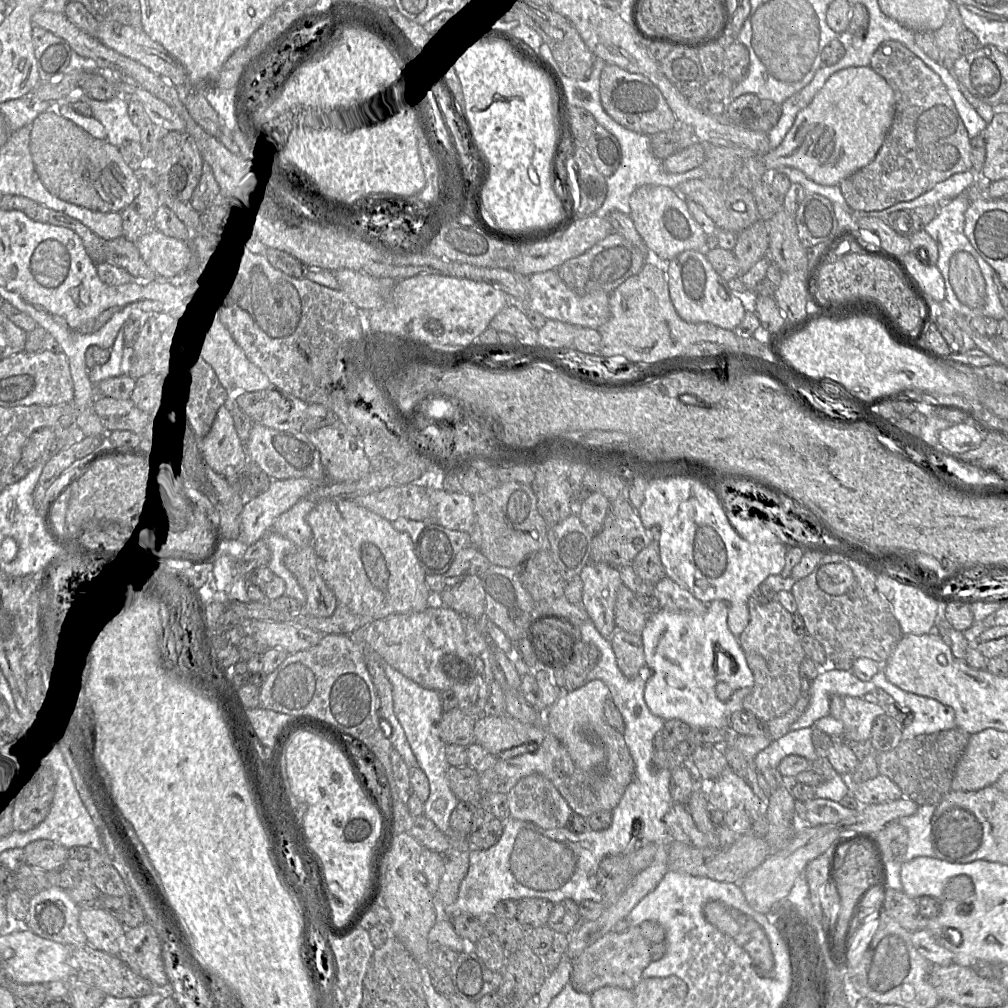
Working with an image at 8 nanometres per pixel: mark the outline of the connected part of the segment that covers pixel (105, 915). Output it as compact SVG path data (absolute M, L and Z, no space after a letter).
M82 907L79 925L88 944L107 954L118 956L126 928L105 909Z

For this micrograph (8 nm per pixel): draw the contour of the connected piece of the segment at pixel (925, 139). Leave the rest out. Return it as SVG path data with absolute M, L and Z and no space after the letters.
M883 42L870 65L892 88L895 114L874 160L838 185L852 210L881 211L911 201L954 174L972 169L971 139L940 77L902 43Z

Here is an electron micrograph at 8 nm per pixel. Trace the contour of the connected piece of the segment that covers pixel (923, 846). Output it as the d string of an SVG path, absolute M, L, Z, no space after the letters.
M937 805L919 806L918 810L910 816L897 819L908 834L907 851L904 862L917 857L935 858L931 842L932 816Z

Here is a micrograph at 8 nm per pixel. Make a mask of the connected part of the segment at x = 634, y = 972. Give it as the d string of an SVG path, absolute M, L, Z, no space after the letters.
M630 927L622 933L610 931L572 961L571 984L577 992L584 994L592 994L606 986L632 991L642 979L643 970L652 962L650 947L651 943L638 927Z

